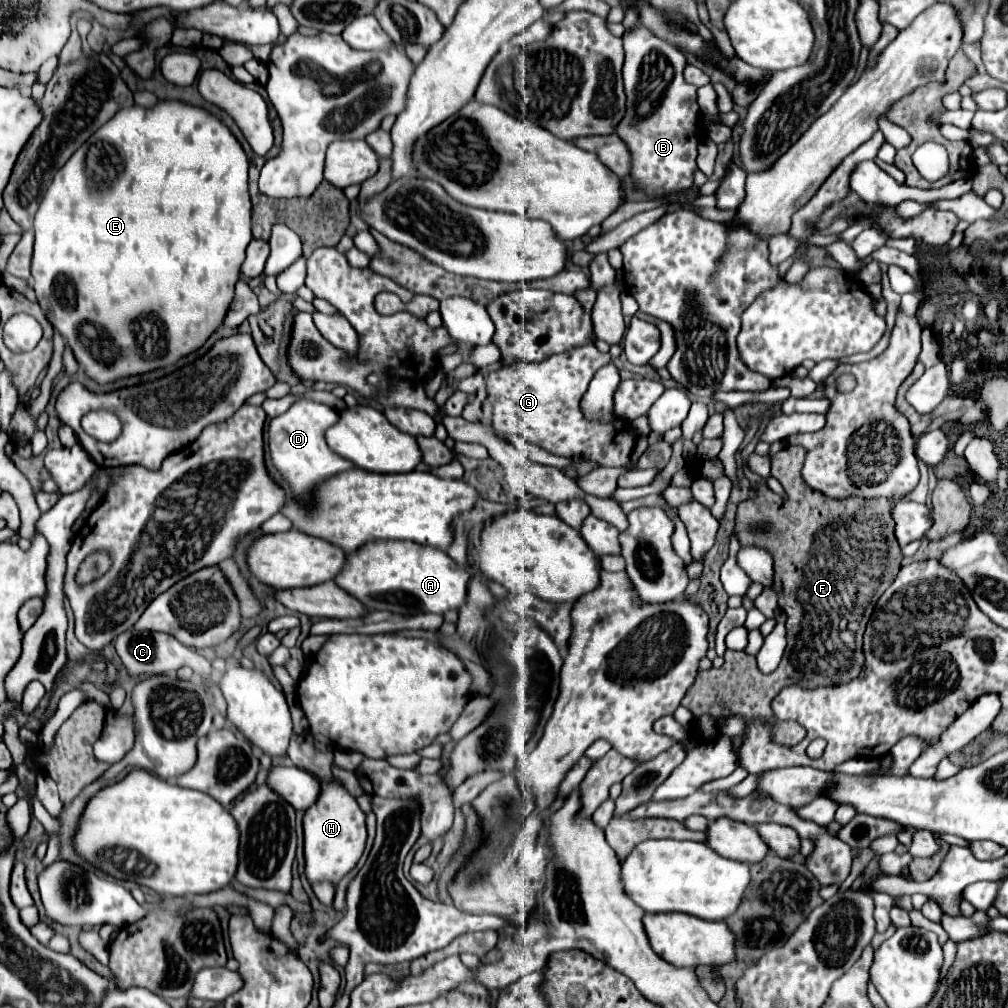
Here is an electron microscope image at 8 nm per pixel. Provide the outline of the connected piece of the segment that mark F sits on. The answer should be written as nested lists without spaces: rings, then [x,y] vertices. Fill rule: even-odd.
[[[788,446],[774,454],[772,458],[772,472],[774,478],[784,486],[788,500],[782,500],[778,494],[774,494],[770,488],[760,486],[756,496],[748,502],[738,504],[734,534],[740,542],[740,548],[746,546],[746,542],[754,542],[756,538],[762,538],[762,548],[766,548],[774,558],[774,590],[778,594],[778,608],[786,612],[786,652],[772,674],[762,674],[756,668],[754,656],[748,656],[744,650],[732,652],[728,650],[724,654],[724,664],[720,668],[712,670],[700,670],[696,676],[696,682],[690,686],[688,694],[684,696],[682,706],[694,712],[694,716],[712,714],[714,720],[720,720],[730,714],[742,714],[746,720],[758,716],[763,721],[773,723],[772,739],[779,744],[794,746],[806,736],[806,730],[795,721],[775,722],[774,714],[770,710],[770,700],[774,694],[778,694],[782,688],[790,684],[798,684],[802,688],[820,688],[820,686],[840,686],[850,682],[852,678],[858,678],[864,668],[864,652],[862,652],[862,634],[864,628],[874,612],[874,606],[878,598],[884,594],[884,590],[894,582],[902,554],[900,546],[894,538],[894,520],[890,516],[890,510],[894,506],[892,500],[832,500],[826,498],[820,492],[812,492],[802,482],[801,471],[806,458],[807,450],[802,446]],[[764,522],[768,524],[768,534],[754,534],[750,532],[752,524]]]

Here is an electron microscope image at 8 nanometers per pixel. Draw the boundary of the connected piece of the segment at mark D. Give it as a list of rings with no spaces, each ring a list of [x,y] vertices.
[[[310,398],[296,400],[284,414],[270,420],[268,426],[268,446],[274,466],[280,470],[282,478],[290,484],[290,490],[298,498],[306,498],[306,494],[320,484],[322,480],[350,470],[354,464],[336,452],[332,452],[326,444],[324,432],[338,418],[338,412],[326,404],[314,402]]]

